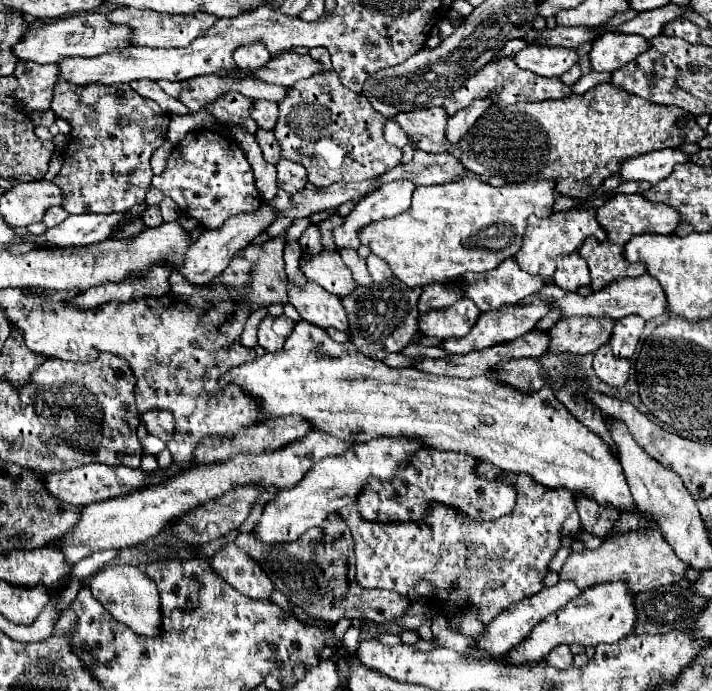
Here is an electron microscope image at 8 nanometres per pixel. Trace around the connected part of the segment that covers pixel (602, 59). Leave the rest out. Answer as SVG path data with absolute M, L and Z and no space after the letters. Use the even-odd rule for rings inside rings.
M606 32L592 44L590 62L596 72L614 72L632 62L640 52L648 50L648 40L642 36L624 36L618 32Z

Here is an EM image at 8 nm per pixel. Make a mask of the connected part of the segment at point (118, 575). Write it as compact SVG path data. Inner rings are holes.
M106 566L90 580L90 590L98 602L122 624L126 624L136 634L160 636L160 596L156 584L148 578L146 570L140 566Z

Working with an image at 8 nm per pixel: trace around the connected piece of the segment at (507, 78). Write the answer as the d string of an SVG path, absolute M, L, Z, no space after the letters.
M506 56L498 62L488 62L484 68L480 68L480 72L470 76L452 94L452 98L448 98L444 102L444 110L448 112L448 116L454 116L460 108L466 108L472 100L480 100L480 98L492 98L494 104L516 104L516 102L560 100L560 98L568 98L570 94L572 94L572 90L566 84L562 84L560 78L544 78L544 76L536 76L534 72L516 68L516 62L512 60L512 56Z

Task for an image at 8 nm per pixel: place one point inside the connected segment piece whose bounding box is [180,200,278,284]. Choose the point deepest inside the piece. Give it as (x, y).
(210, 255)

